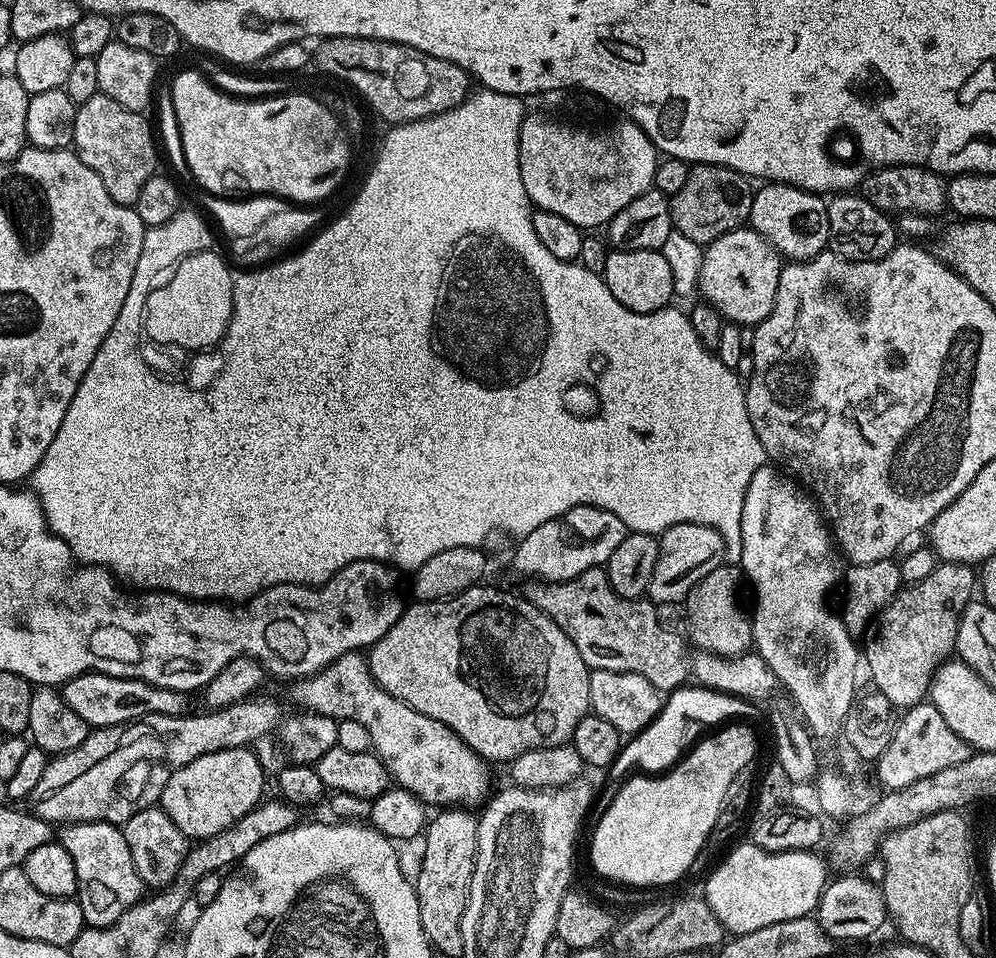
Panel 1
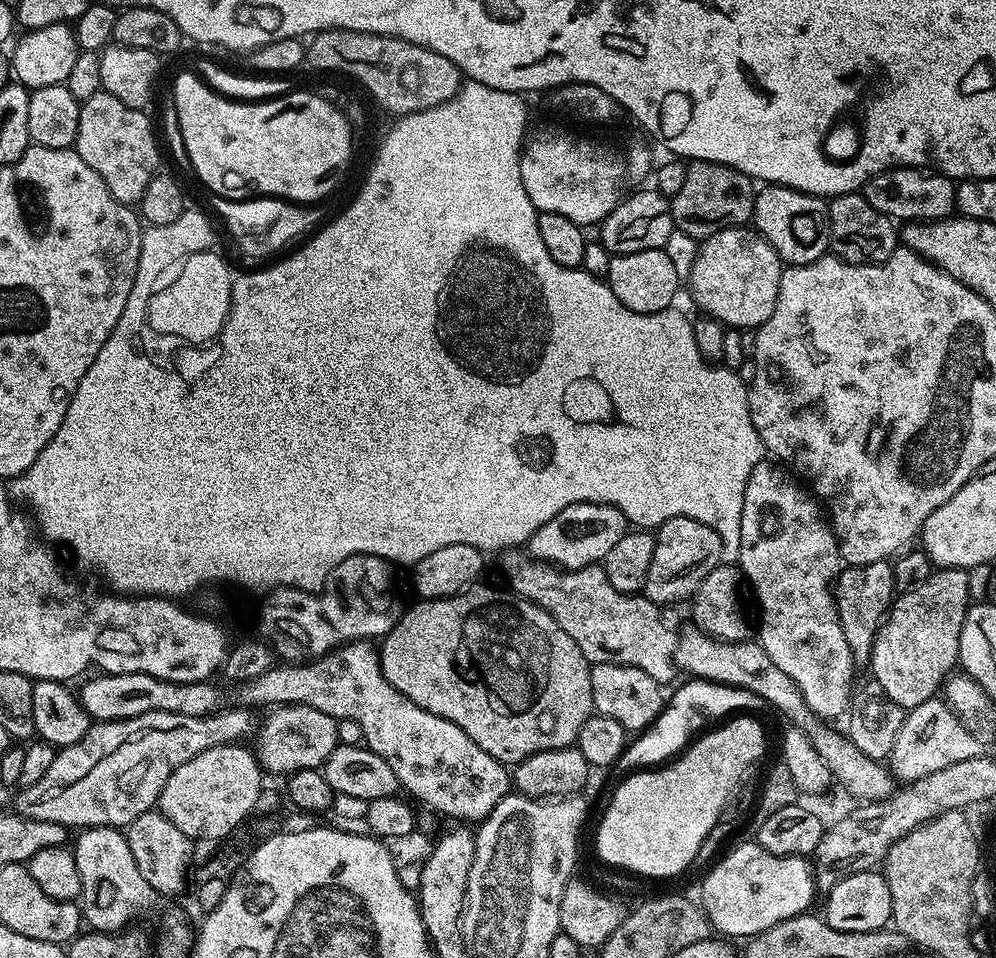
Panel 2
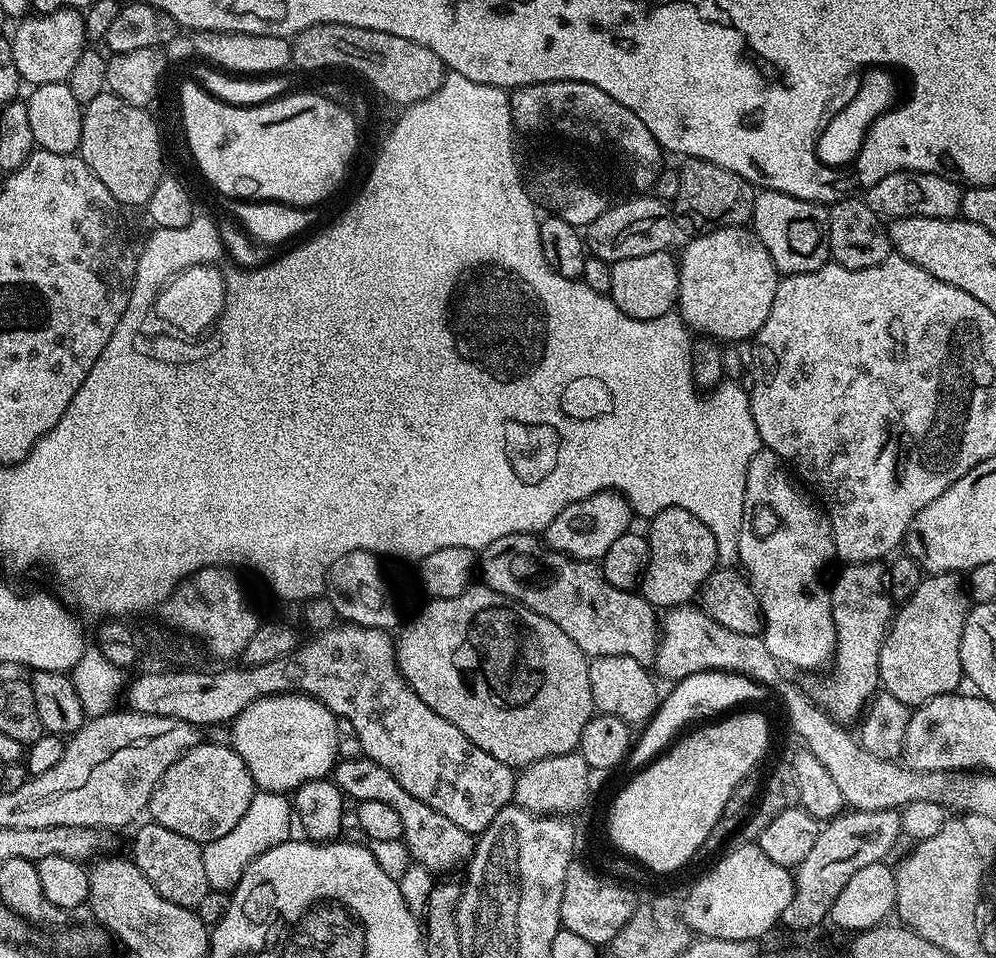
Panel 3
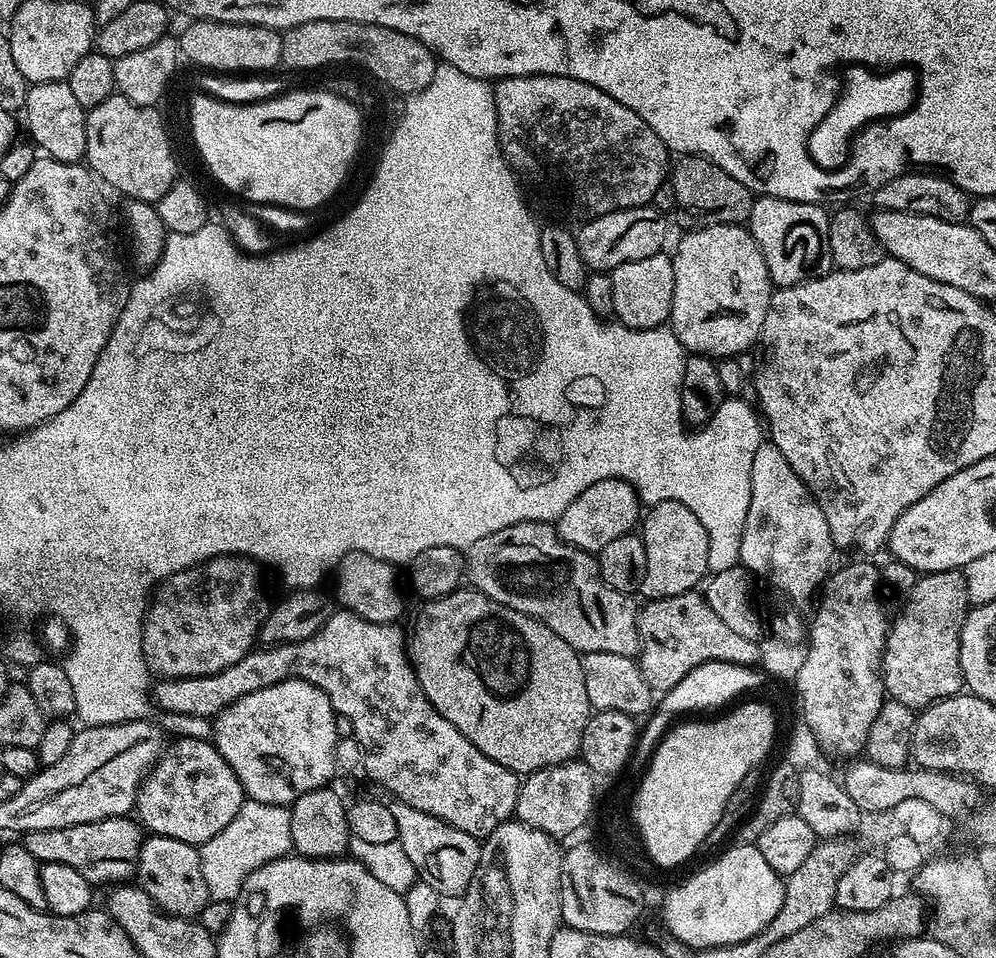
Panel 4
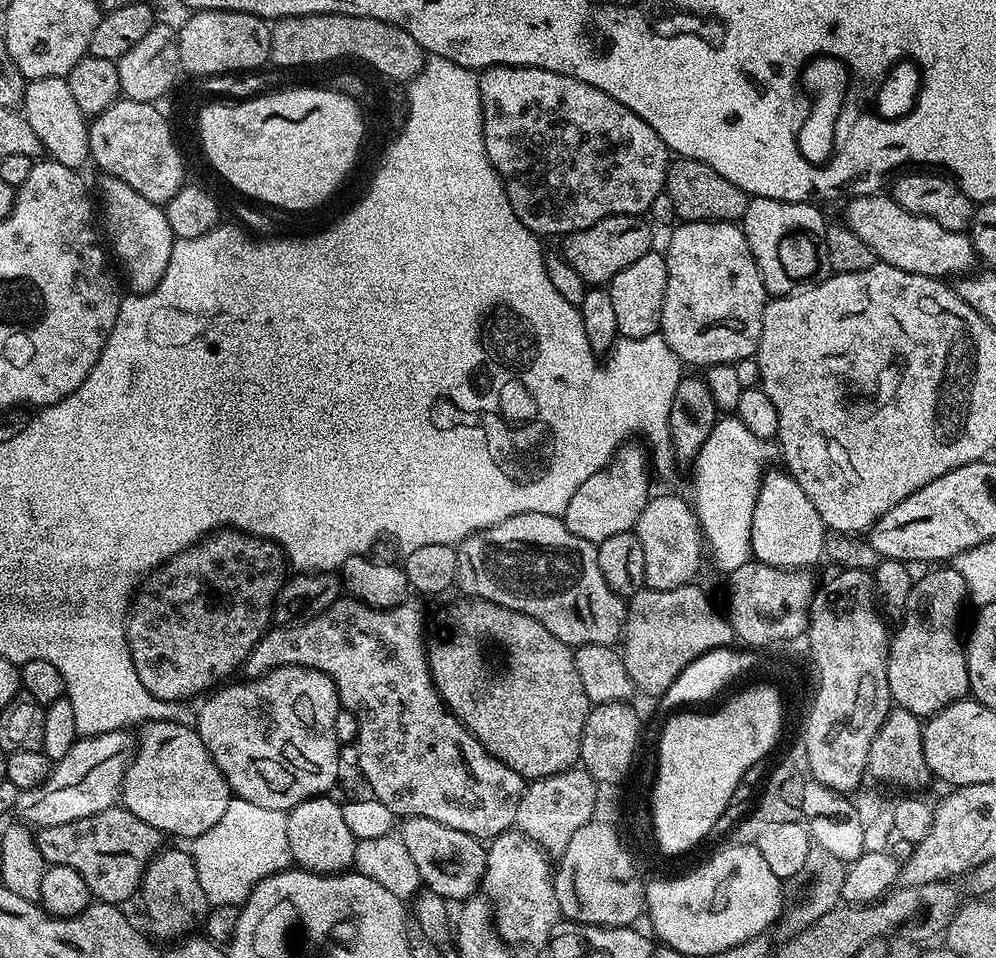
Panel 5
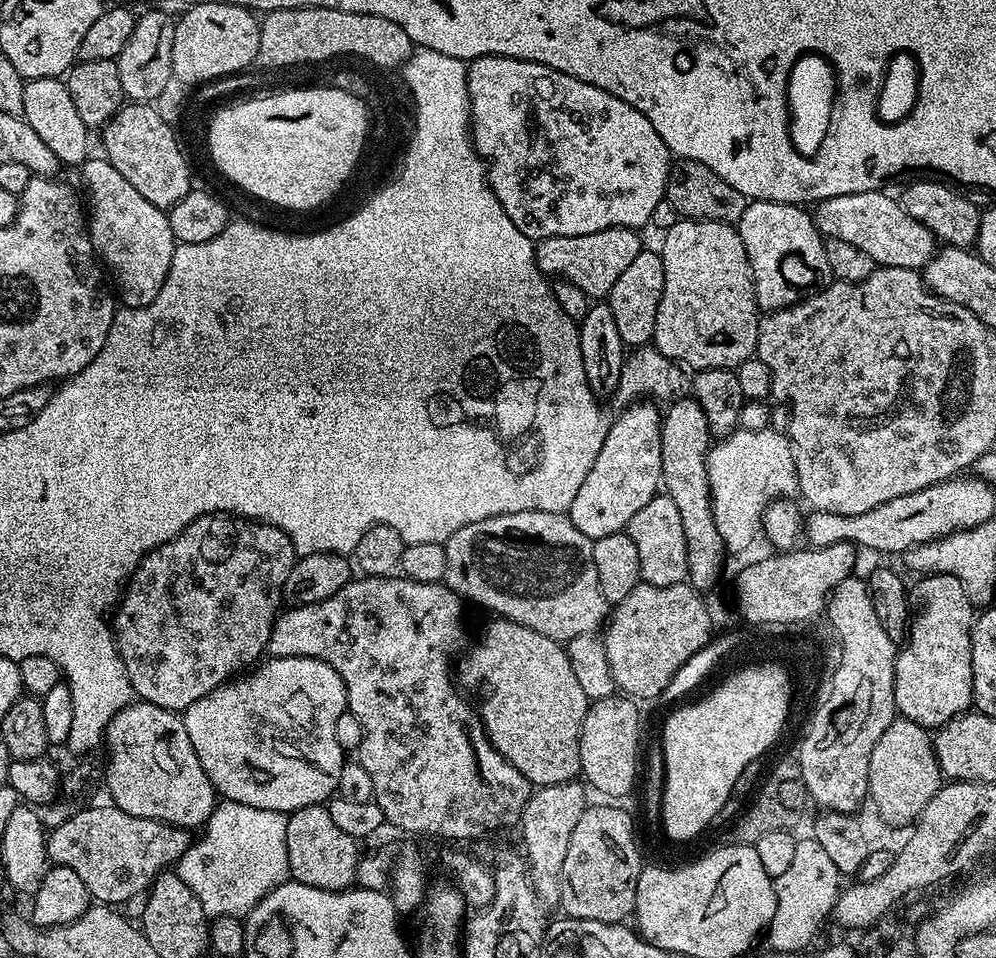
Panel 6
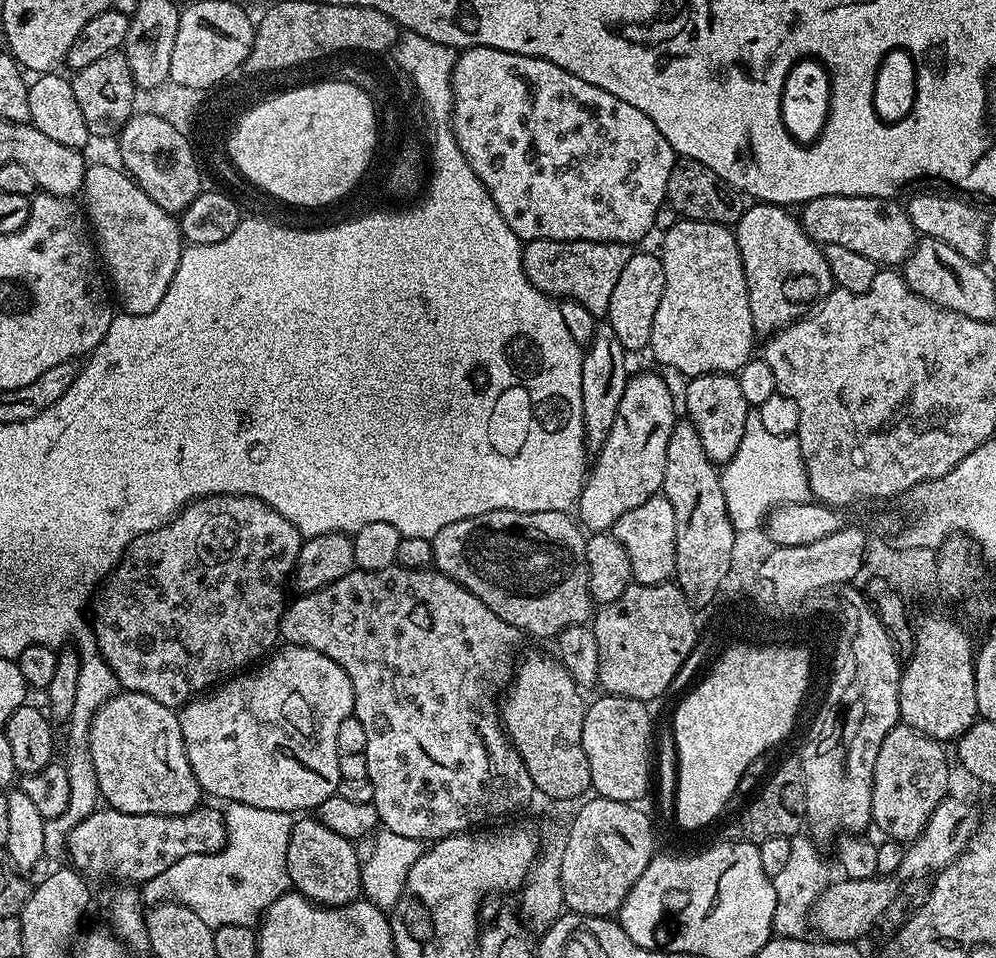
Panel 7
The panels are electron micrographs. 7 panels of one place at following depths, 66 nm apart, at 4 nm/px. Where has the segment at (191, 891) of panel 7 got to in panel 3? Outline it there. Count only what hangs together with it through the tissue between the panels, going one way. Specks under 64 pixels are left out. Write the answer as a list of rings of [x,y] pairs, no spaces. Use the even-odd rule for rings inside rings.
[[[257,791],[251,798],[246,814],[238,820],[233,830],[222,838],[203,845],[203,865],[209,889],[228,892],[235,888],[250,861],[261,856],[266,850],[284,844],[291,837],[291,824],[294,824],[294,814],[287,795]]]

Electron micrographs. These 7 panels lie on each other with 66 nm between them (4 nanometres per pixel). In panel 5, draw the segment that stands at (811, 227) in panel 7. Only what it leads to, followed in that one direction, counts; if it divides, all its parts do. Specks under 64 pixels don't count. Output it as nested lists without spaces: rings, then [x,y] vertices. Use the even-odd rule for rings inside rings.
[[[891,195],[853,196],[844,206],[843,223],[854,230],[854,234],[858,234],[870,250],[874,250],[881,264],[898,266],[898,270],[906,270],[910,274],[937,278],[956,278],[971,273],[977,267],[978,257],[971,235],[946,230],[930,218],[910,214],[910,210],[902,210]]]

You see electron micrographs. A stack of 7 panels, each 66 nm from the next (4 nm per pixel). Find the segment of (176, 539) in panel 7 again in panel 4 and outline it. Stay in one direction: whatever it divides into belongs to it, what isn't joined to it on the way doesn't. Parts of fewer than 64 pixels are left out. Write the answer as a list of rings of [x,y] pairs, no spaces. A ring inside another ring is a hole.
[[[215,556],[164,581],[156,589],[144,613],[144,634],[140,637],[149,673],[160,680],[209,676],[226,670],[226,666],[234,666],[234,662],[252,651],[260,635],[262,622],[270,611],[270,600],[268,604],[264,597],[260,572],[261,565],[247,556]]]

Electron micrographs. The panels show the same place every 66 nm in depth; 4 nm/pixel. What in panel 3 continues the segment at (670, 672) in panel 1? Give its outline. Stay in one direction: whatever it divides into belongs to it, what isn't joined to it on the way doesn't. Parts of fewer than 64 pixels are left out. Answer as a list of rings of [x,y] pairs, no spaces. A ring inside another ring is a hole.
[[[531,532],[510,534],[506,538],[498,538],[498,542],[490,542],[490,546],[486,546],[479,553],[478,576],[487,588],[504,597],[505,601],[515,602],[519,607],[542,618],[550,618],[554,626],[562,626],[562,630],[570,634],[573,642],[589,658],[626,655],[645,666],[651,665],[656,659],[657,609],[653,608],[643,595],[636,592],[623,592],[610,586],[610,582],[604,580],[603,571],[595,563],[573,560],[570,556],[552,551],[539,535]]]

